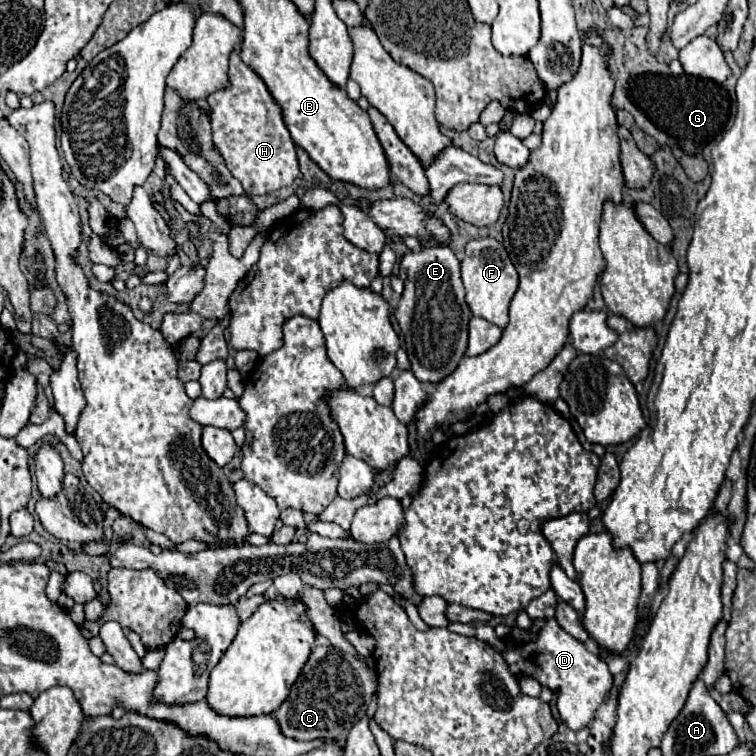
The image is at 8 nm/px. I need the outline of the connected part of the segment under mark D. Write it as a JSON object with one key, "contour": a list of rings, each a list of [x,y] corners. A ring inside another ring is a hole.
{"contour":[[[547,619],[535,641],[523,645],[507,641],[507,647],[501,651],[501,655],[515,677],[521,679],[525,675],[533,675],[543,687],[551,689],[557,695],[559,715],[563,723],[573,731],[585,727],[595,719],[597,709],[611,689],[611,673],[607,669],[607,663],[599,655],[587,651],[581,641],[567,635],[555,619]]]}

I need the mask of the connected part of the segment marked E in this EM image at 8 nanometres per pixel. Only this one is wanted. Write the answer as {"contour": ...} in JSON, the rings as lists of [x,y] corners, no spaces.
{"contour":[[[423,245],[417,251],[407,251],[399,263],[399,279],[407,285],[395,309],[395,319],[405,335],[405,349],[411,361],[411,371],[423,383],[435,383],[455,371],[467,349],[467,323],[471,311],[465,303],[465,287],[461,283],[461,263],[453,249],[441,245]]]}

